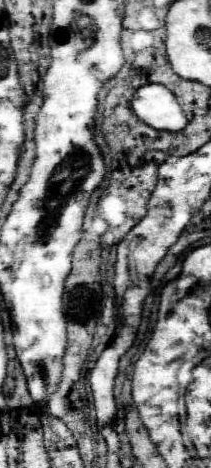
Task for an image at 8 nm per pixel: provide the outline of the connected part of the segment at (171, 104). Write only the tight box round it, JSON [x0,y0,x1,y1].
[131,83,187,131]

